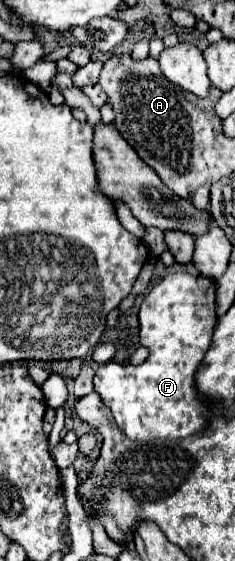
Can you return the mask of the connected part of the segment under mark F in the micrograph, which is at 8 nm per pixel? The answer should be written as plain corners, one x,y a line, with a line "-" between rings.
189,272
167,274
141,302
139,340
149,348
149,358
139,366
101,364
93,386
111,408
117,426
127,438
149,442
153,438
187,438
205,430
211,408
197,394
195,370
203,360
217,324
215,282

